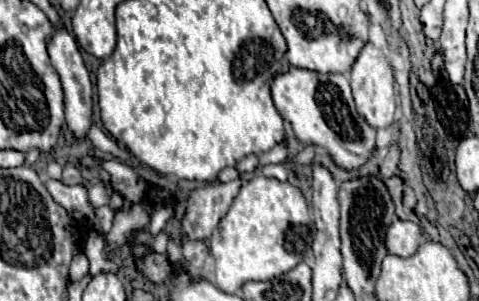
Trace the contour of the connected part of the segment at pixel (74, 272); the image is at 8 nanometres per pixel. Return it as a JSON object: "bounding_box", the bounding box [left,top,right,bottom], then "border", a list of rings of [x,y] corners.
{"bounding_box":[69,253,89,281],"border":[[[83,253],[75,255],[73,261],[71,261],[71,265],[69,265],[69,279],[71,279],[71,281],[79,281],[81,277],[87,275],[87,271],[89,271],[89,261],[87,261],[87,257],[85,257]]]}

